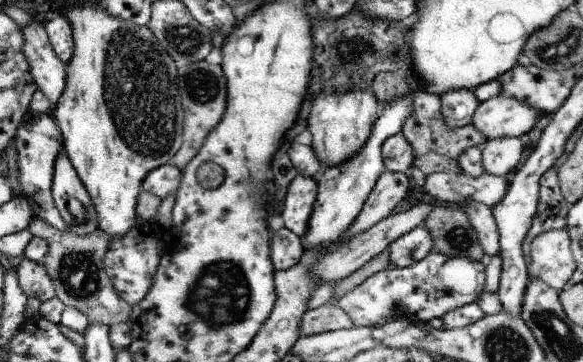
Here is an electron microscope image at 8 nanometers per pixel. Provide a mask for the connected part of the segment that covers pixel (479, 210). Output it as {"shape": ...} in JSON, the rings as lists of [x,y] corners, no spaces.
{"shape":[[[469,202],[462,204],[461,209],[468,215],[471,225],[475,228],[477,239],[484,251],[483,261],[489,261],[490,257],[500,253],[498,227],[492,208],[477,202]]]}

